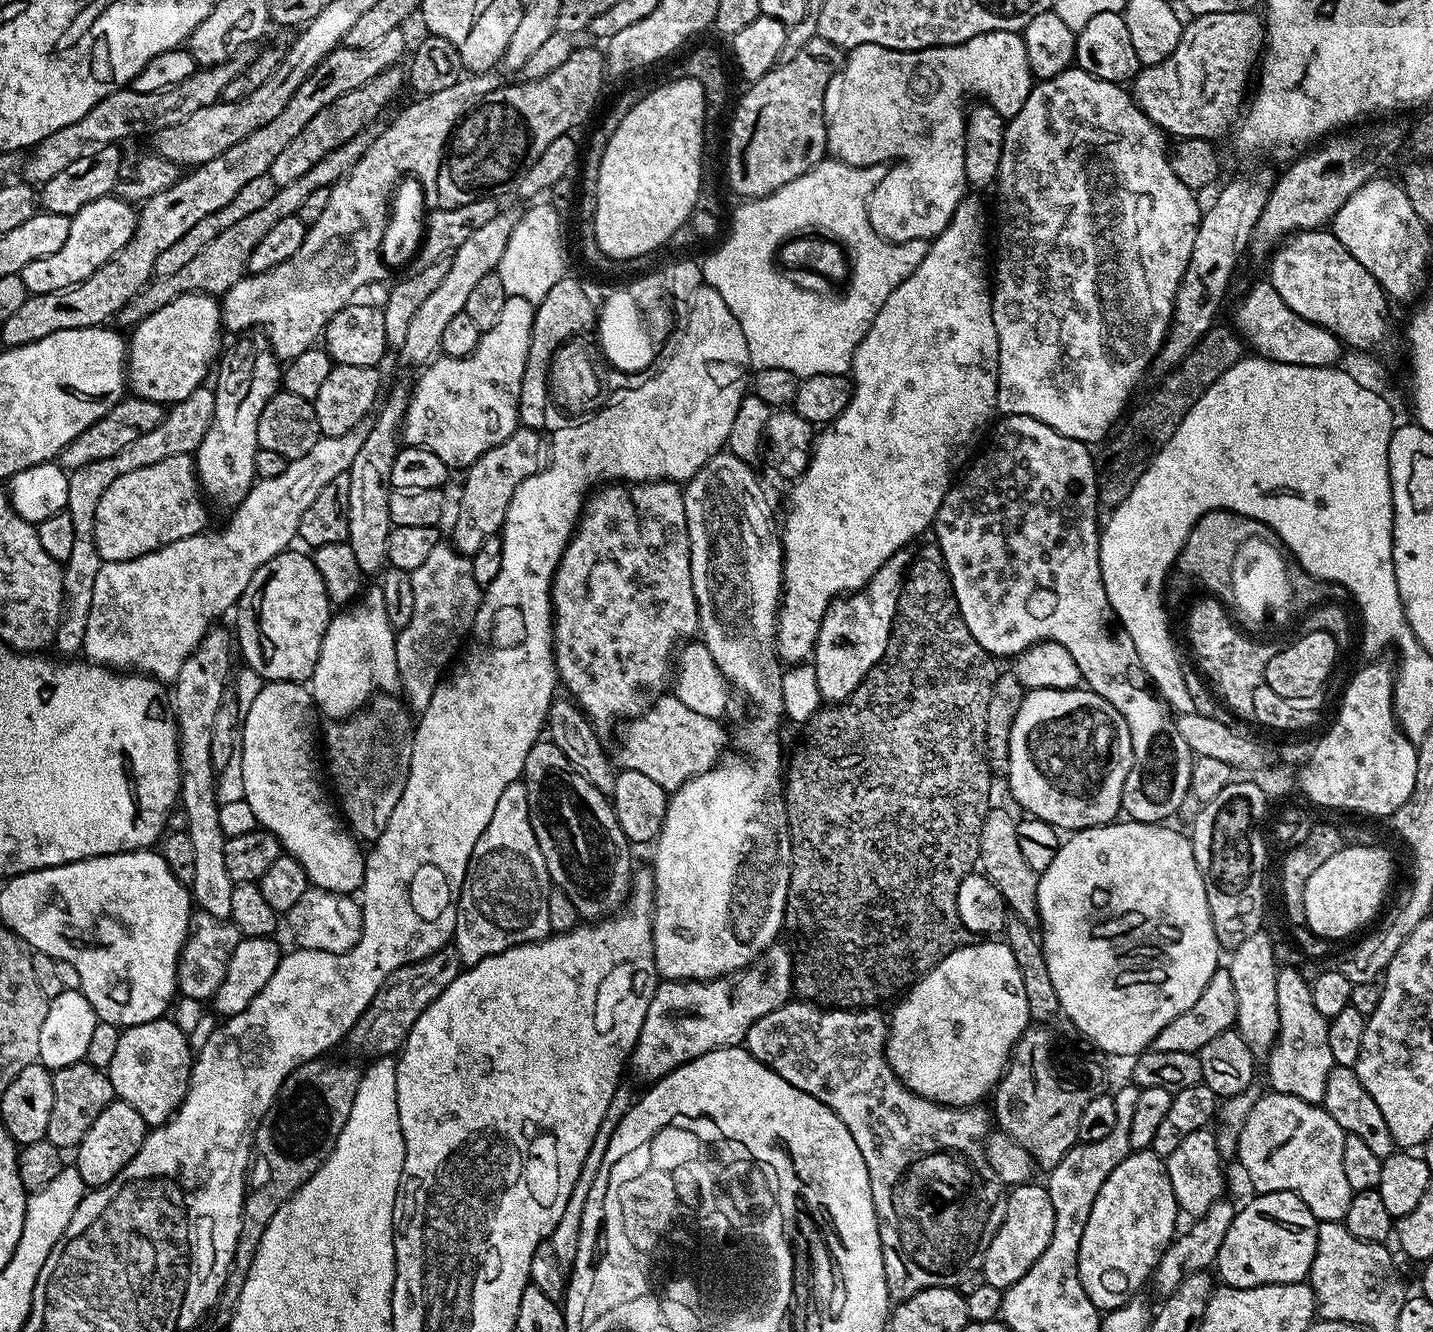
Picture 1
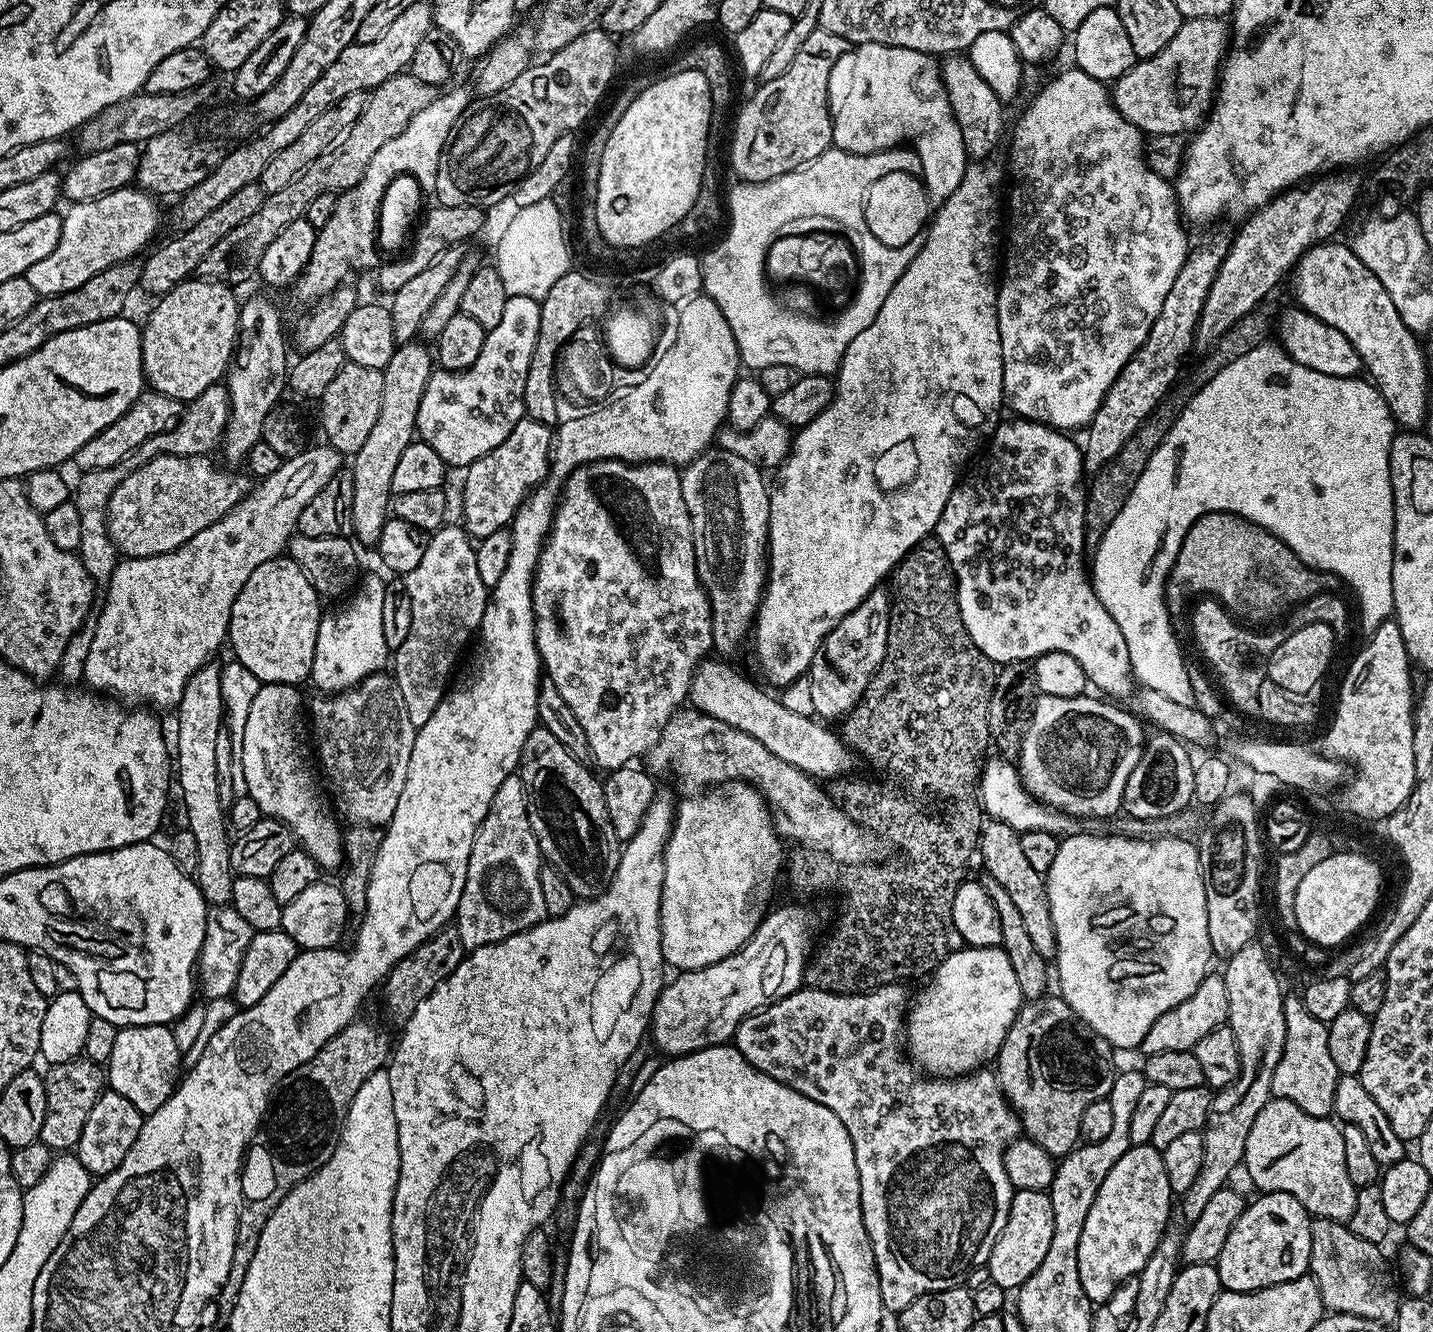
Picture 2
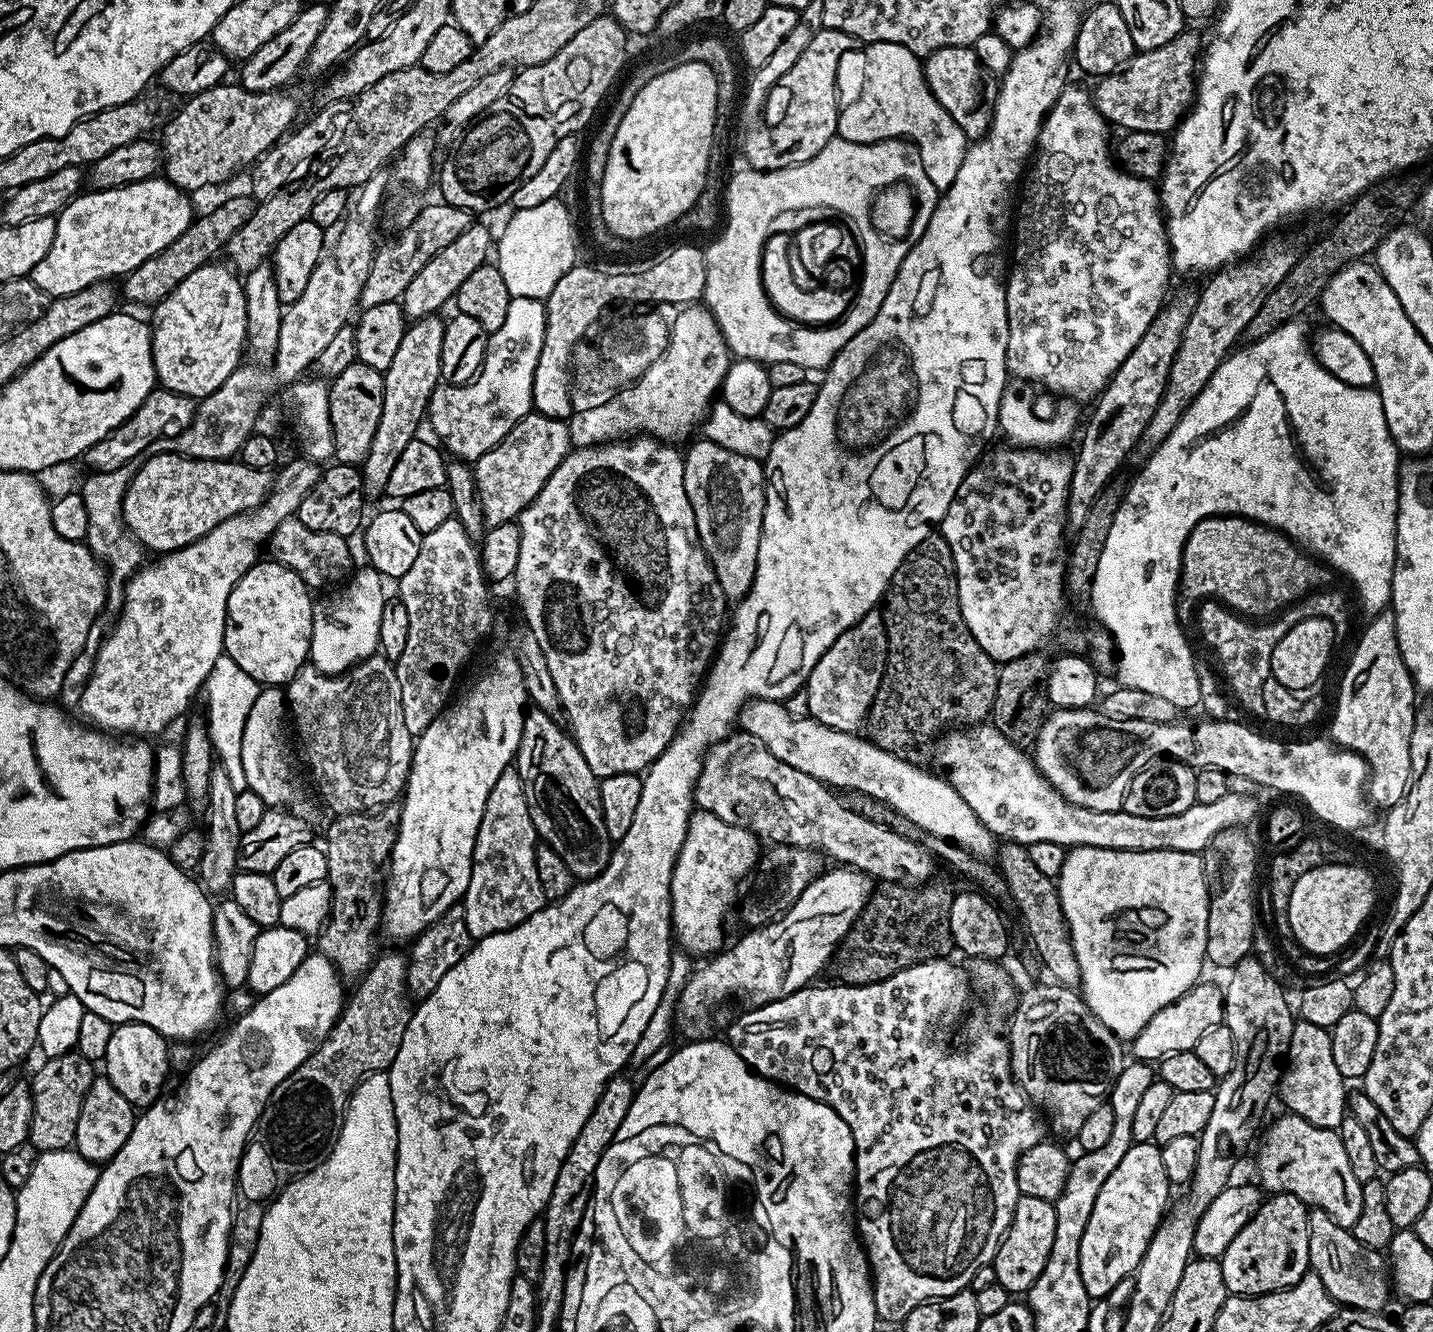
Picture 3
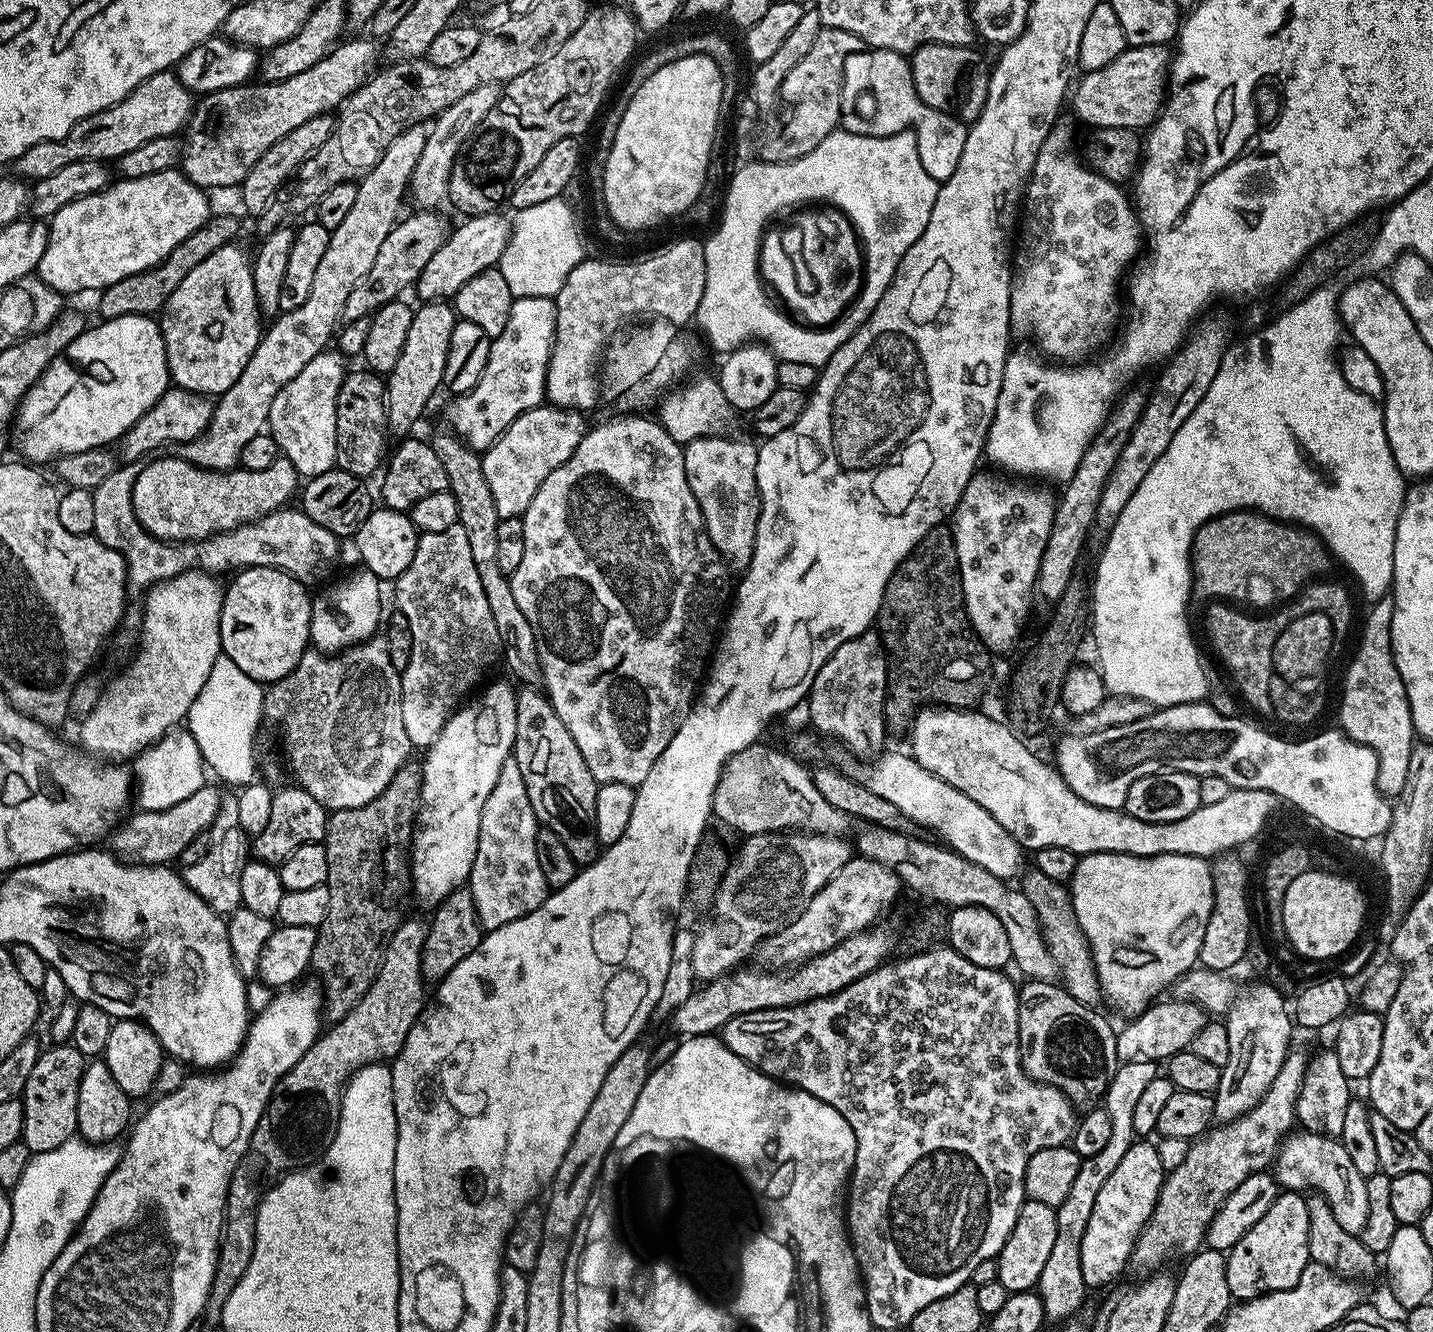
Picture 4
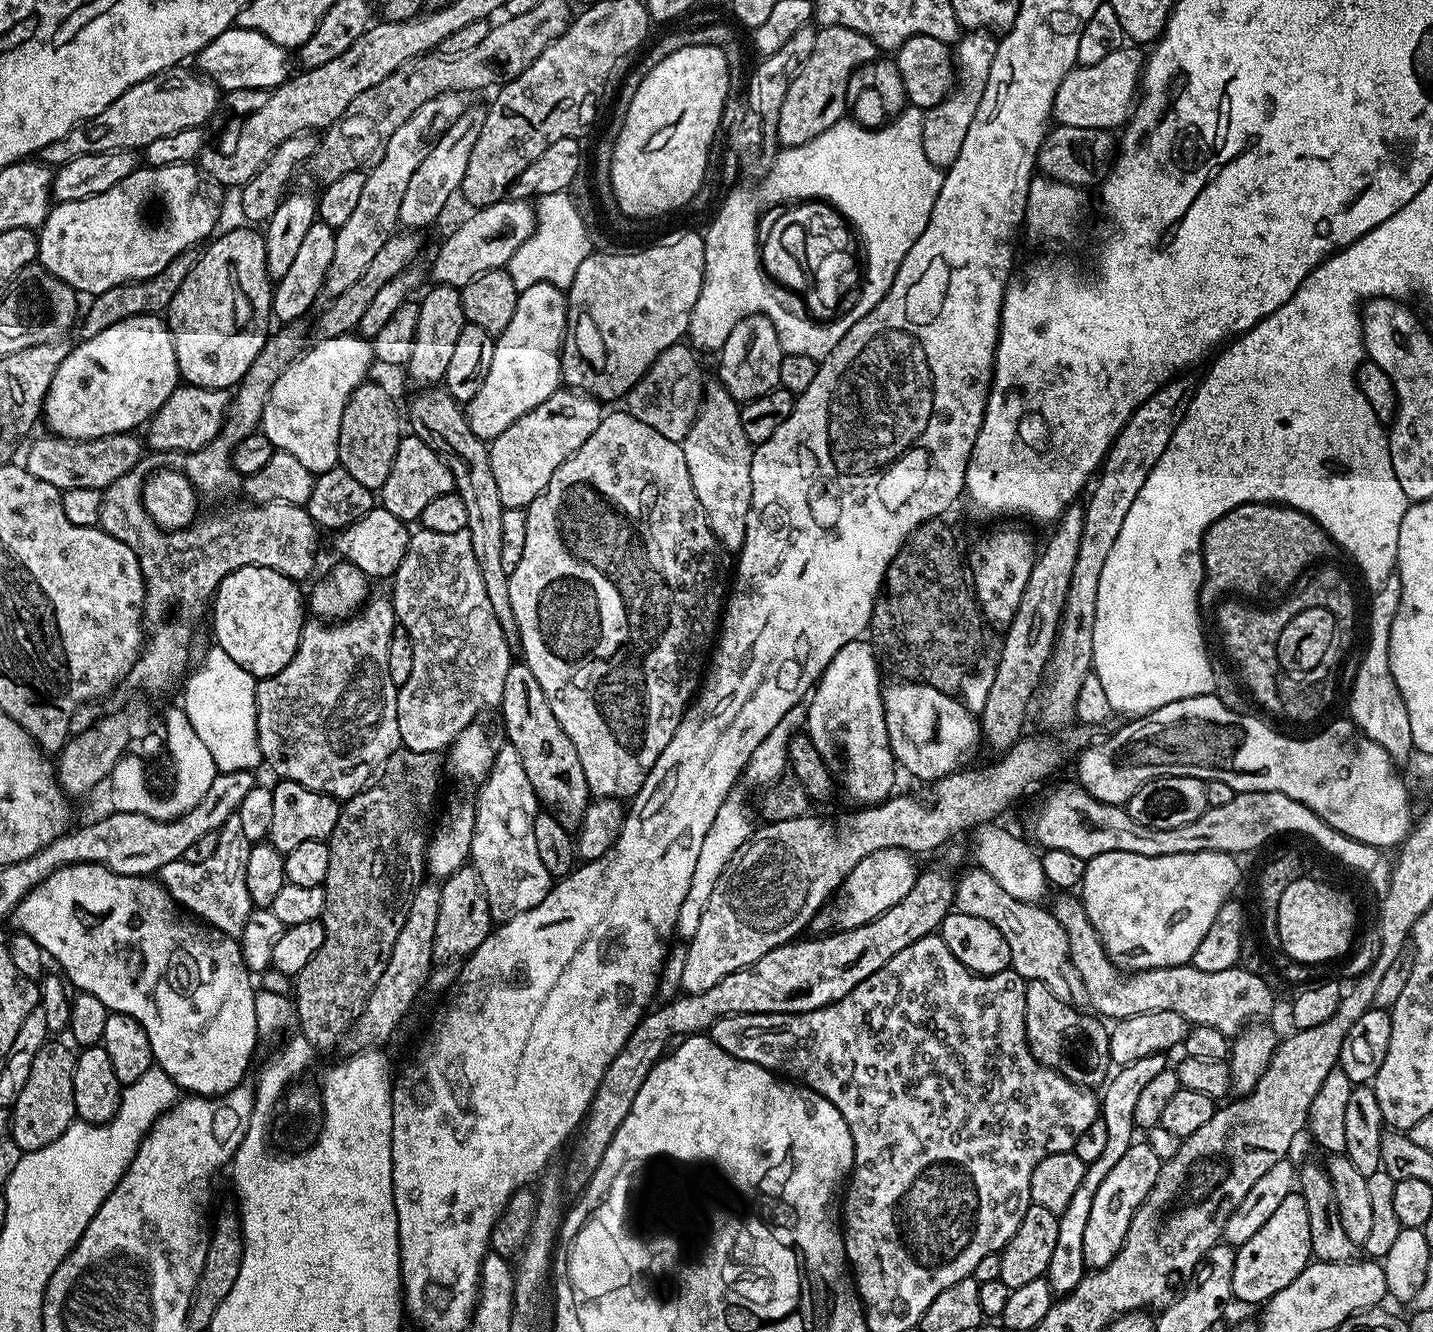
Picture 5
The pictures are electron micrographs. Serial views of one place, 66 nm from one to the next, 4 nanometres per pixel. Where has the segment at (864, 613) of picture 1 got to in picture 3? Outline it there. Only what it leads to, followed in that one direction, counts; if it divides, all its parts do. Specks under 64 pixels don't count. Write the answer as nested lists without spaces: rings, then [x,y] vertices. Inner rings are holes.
[[[873,610],[850,626],[850,630],[842,633],[834,646],[818,658],[818,666],[814,666],[806,685],[808,715],[834,730],[859,733],[865,727],[868,712],[878,694],[887,661],[888,635],[884,614],[883,611]]]

